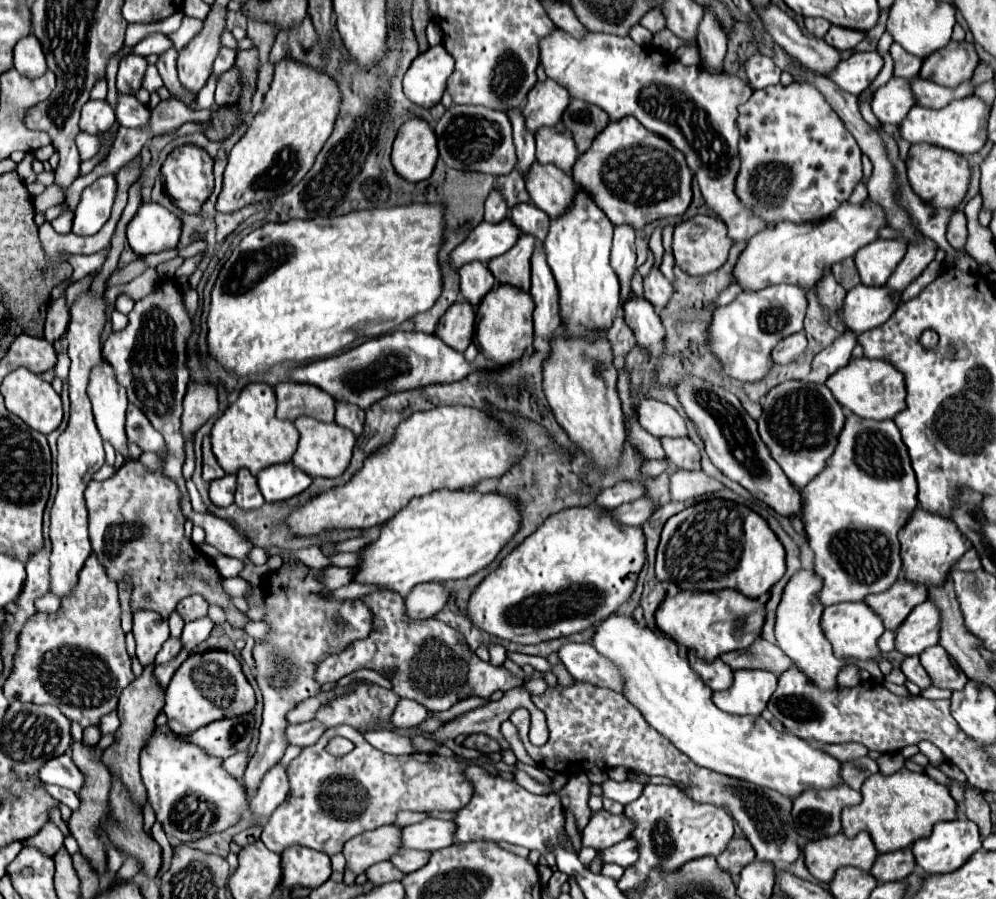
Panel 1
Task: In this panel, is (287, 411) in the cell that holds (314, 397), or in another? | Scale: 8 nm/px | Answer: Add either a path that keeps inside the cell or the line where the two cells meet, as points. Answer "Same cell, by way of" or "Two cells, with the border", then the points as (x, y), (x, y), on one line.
Same cell, by way of (300, 410)

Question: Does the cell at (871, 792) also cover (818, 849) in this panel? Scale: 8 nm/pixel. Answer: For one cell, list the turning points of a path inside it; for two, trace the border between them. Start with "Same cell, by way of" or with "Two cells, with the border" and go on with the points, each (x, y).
Two cells, with the border (842, 831), (849, 837), (854, 837), (861, 831), (868, 832), (879, 853)

